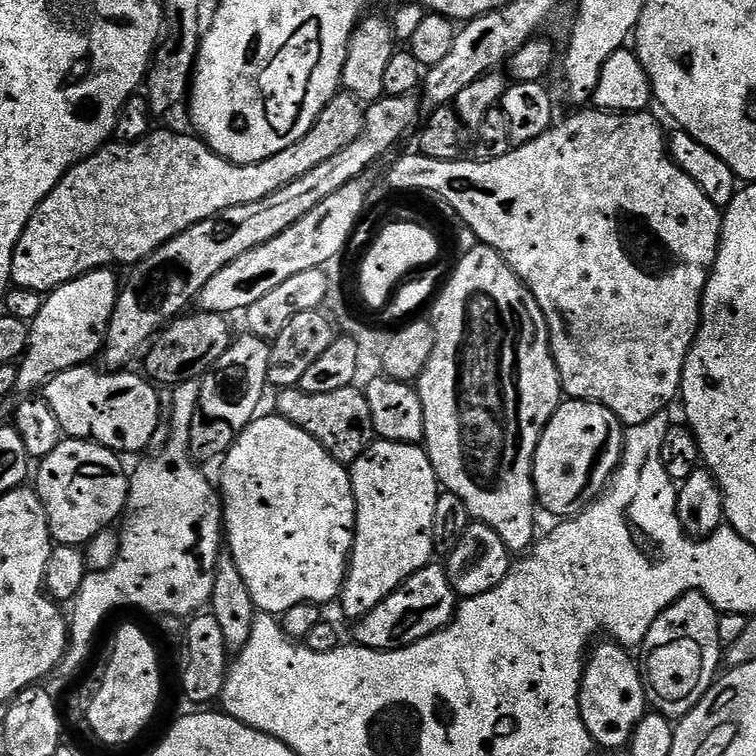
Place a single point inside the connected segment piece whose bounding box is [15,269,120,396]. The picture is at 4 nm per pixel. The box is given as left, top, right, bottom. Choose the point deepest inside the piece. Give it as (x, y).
(69, 330)

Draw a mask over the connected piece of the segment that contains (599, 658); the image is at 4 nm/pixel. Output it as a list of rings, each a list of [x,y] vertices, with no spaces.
[[[597,643],[587,657],[580,683],[580,713],[593,745],[600,747],[601,744],[604,750],[627,749],[632,743],[634,730],[646,715],[648,693],[644,691],[641,665],[632,661],[633,653],[623,644],[604,643],[608,644]]]

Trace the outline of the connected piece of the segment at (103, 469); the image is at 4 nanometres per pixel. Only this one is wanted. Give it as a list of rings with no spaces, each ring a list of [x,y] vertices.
[[[64,438],[58,446],[54,446],[54,450],[50,450],[50,454],[46,454],[44,460],[39,461],[37,468],[40,469],[34,472],[34,491],[40,495],[46,510],[48,529],[56,544],[87,545],[87,540],[94,539],[103,528],[110,527],[112,523],[115,525],[123,517],[128,507],[130,476],[127,471],[124,473],[124,464],[120,460],[123,459],[117,453],[93,440]]]

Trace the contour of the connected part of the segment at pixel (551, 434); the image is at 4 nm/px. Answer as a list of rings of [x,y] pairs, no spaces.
[[[571,398],[561,402],[544,428],[538,450],[534,454],[532,477],[539,507],[543,511],[545,508],[555,518],[572,518],[591,504],[608,487],[612,473],[620,466],[620,455],[624,452],[624,433],[620,419],[606,406],[596,404],[593,400]]]

